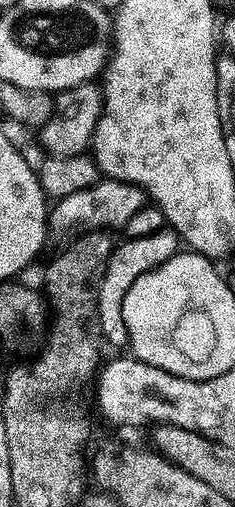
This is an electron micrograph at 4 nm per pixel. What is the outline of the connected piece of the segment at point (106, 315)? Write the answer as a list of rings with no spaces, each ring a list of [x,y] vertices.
[[[163,230],[144,240],[125,239],[117,247],[116,253],[110,260],[110,266],[104,275],[100,298],[101,326],[104,331],[104,339],[109,345],[112,343],[114,347],[124,349],[129,347],[128,327],[124,317],[126,296],[130,294],[130,290],[140,278],[173,260],[181,251],[181,248],[181,237],[172,230]]]

